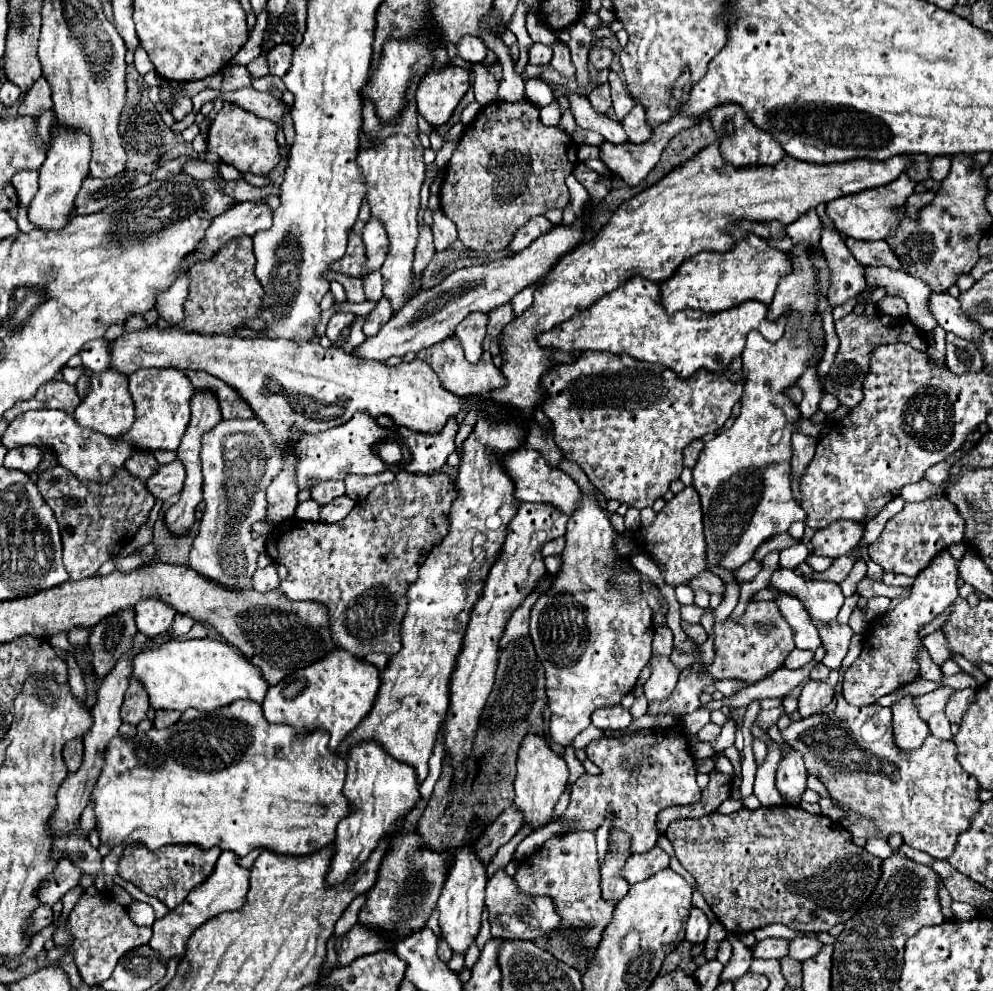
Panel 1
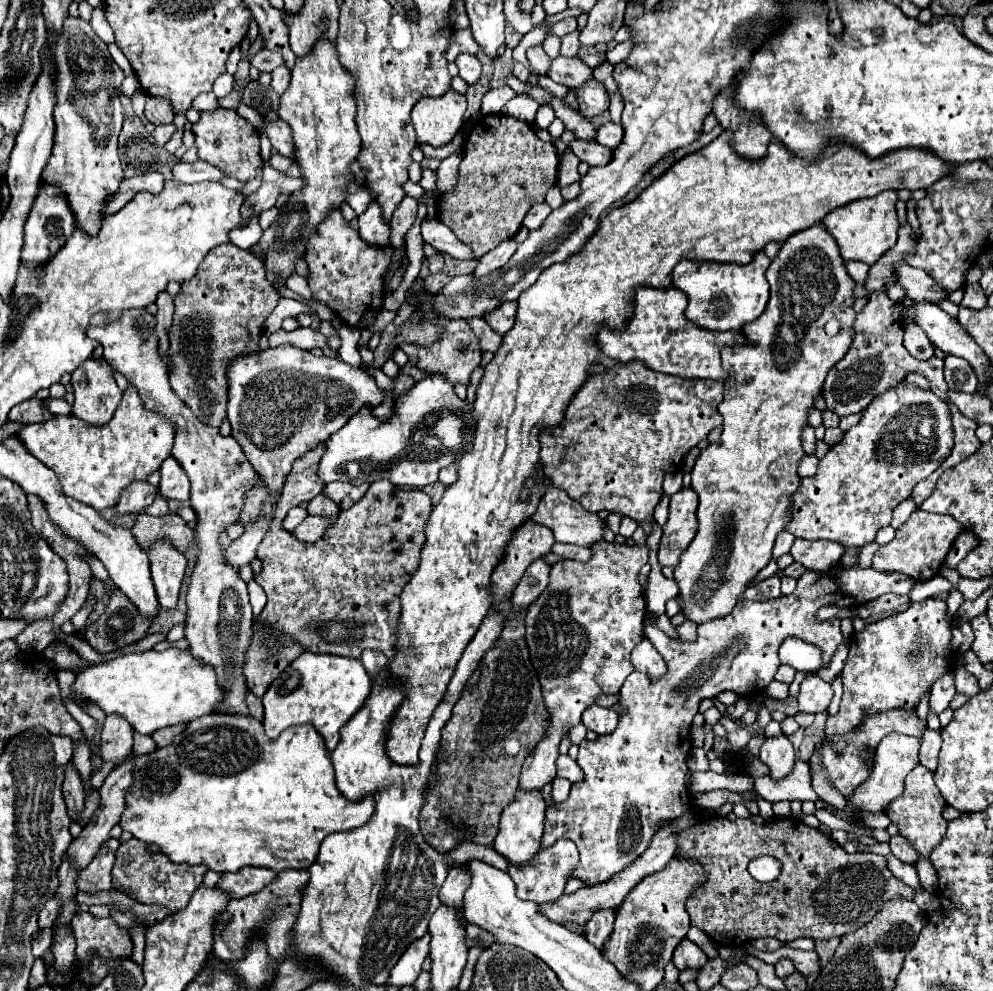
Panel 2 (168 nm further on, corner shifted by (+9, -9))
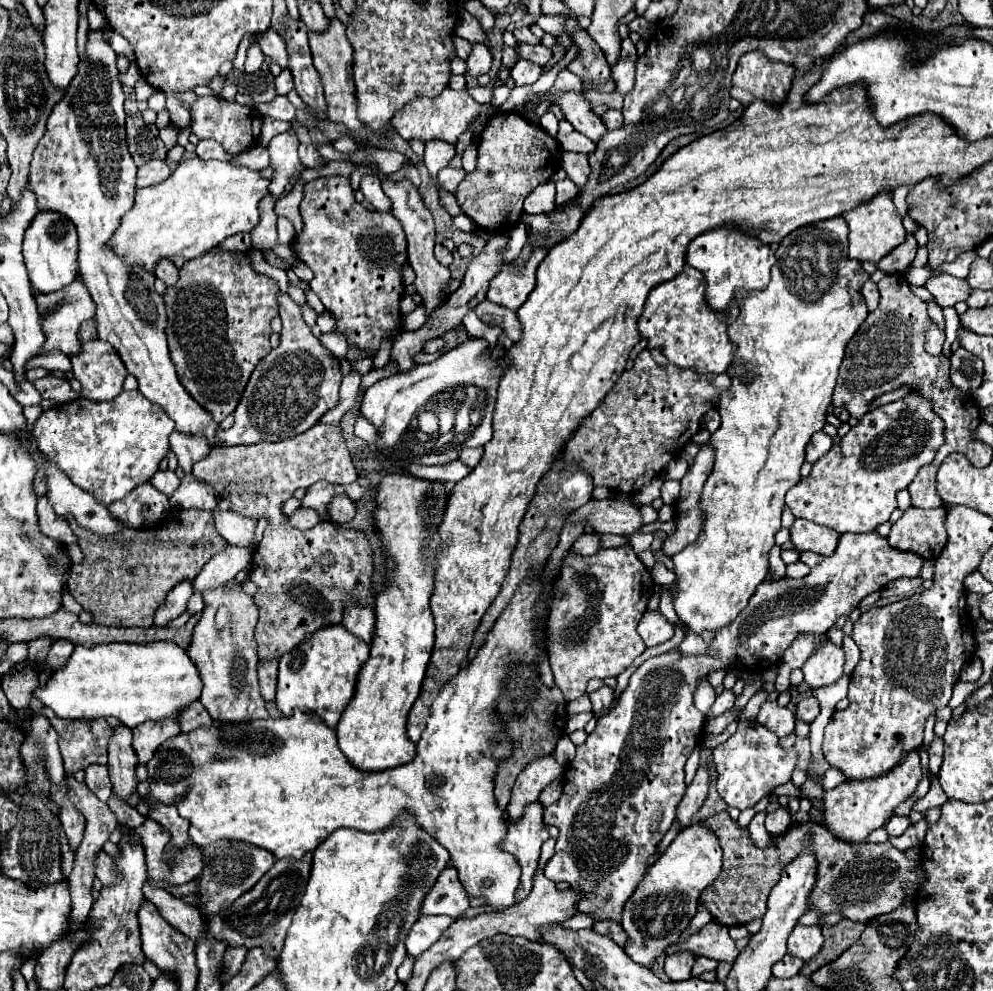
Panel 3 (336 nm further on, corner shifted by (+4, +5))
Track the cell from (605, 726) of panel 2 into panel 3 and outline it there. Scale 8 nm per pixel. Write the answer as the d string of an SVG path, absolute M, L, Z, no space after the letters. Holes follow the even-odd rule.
M602 686L602 688L598 688L596 692L590 694L590 702L592 702L592 712L598 714L598 712L602 712L602 710L606 710L606 708L612 706L612 702L614 702L614 690L608 688L608 686Z

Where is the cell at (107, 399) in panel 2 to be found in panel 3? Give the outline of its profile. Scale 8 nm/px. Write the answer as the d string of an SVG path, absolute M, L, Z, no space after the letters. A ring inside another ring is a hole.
M104 340L82 344L82 352L72 356L74 378L82 384L82 398L92 402L110 402L122 392L126 366L118 352Z

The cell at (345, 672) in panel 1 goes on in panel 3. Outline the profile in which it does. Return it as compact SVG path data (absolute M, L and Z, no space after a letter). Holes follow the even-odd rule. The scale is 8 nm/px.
M330 626L312 634L308 642L292 648L280 656L278 664L278 692L276 706L282 716L290 716L294 708L318 714L330 728L336 728L344 708L354 696L358 672L370 658L370 646L344 630L344 626Z

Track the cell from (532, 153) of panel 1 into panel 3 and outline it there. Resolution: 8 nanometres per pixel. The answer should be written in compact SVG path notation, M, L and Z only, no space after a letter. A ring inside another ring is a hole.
M510 110L498 112L488 118L478 138L478 164L476 170L456 188L458 206L472 222L484 232L508 234L522 218L524 198L542 182L548 182L560 168L560 144L544 128L526 116Z

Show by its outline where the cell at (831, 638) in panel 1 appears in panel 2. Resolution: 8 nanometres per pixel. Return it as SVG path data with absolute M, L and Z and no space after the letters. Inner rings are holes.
M835 564L829 572L805 572L799 578L793 594L789 596L779 596L769 602L741 600L729 616L701 624L699 638L691 644L671 640L667 634L663 634L657 628L657 624L649 614L645 618L645 636L665 658L667 676L661 676L659 680L647 680L643 672L627 676L619 692L619 704L623 706L623 712L619 714L619 724L615 732L599 736L595 742L583 740L579 744L577 764L583 770L585 778L571 786L569 798L565 802L549 806L545 812L543 848L549 848L559 838L567 838L575 842L581 854L581 862L575 868L575 872L571 872L571 878L579 878L585 886L611 880L611 876L621 872L625 866L629 866L635 858L639 858L647 850L647 844L651 842L651 836L655 836L655 832L659 830L661 822L673 820L691 808L693 800L685 786L685 774L689 770L687 756L691 750L689 728L703 698L715 698L719 692L725 690L733 690L743 696L755 696L755 692L761 692L773 680L781 664L777 658L777 650L781 642L789 636L801 638L821 648L829 664L833 652L843 642L843 636L839 630L839 618L823 622L815 620L815 612L823 608L823 604L835 604L837 608L853 608L859 604L867 604L887 592L909 594L913 586L915 580L911 580L911 576L903 576L901 572L875 572L873 568L857 568L857 564L851 568Z

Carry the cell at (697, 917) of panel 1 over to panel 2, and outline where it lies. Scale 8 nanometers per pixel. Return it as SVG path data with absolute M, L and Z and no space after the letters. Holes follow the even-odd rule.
M685 938L685 940L675 948L671 962L675 964L675 968L677 968L679 972L683 972L685 968L701 968L707 960L709 960L709 958L703 954L703 950L701 950L697 944L693 944L691 940Z

